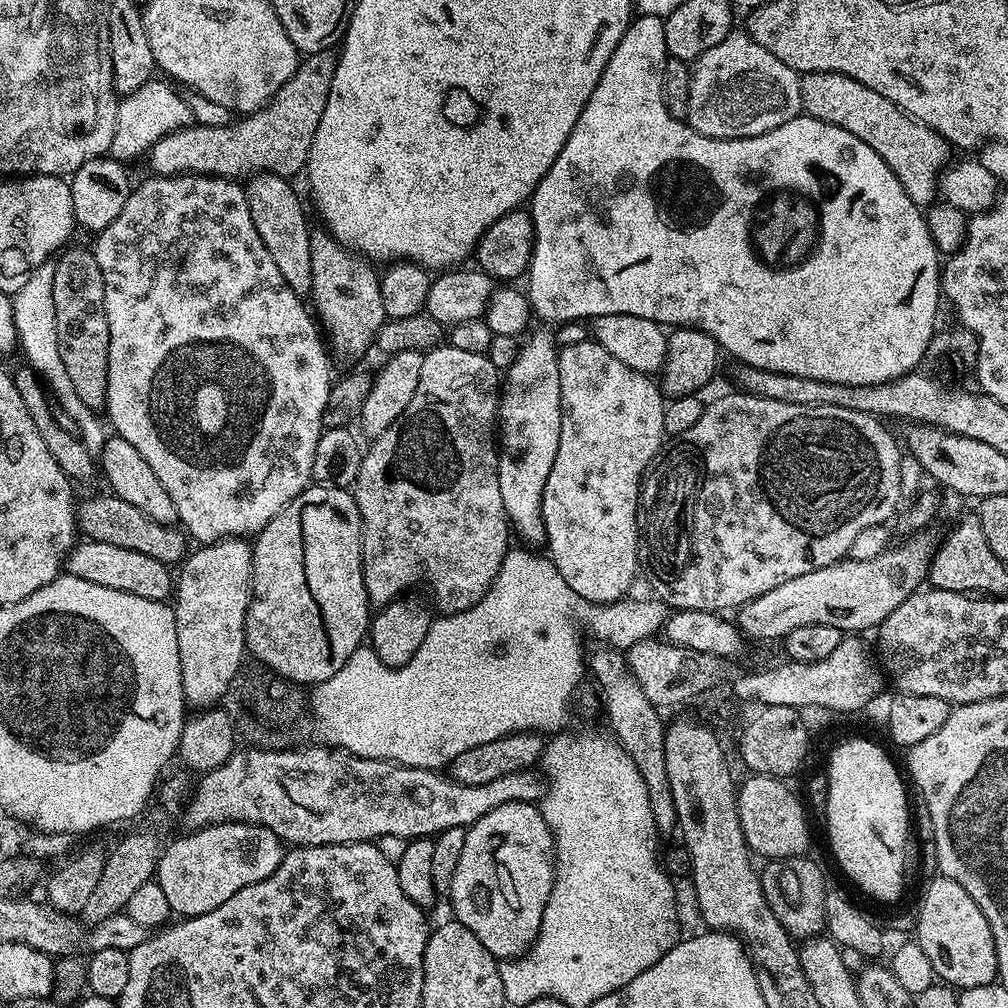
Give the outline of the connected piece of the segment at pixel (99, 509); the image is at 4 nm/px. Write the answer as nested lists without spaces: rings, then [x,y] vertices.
[[[111,494],[79,503],[77,529],[87,539],[110,542],[110,546],[122,546],[122,550],[138,550],[138,554],[150,554],[150,558],[158,558],[158,562],[169,566],[179,565],[190,551],[189,537],[179,527],[154,522],[138,506],[130,506],[130,502],[122,502],[122,498]]]

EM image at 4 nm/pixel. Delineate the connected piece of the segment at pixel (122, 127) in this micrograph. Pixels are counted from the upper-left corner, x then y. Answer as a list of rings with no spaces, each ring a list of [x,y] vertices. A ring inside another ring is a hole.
[[[153,78],[117,103],[114,137],[109,152],[113,159],[129,162],[140,155],[143,157],[161,138],[193,123],[190,106],[175,90],[167,79]]]

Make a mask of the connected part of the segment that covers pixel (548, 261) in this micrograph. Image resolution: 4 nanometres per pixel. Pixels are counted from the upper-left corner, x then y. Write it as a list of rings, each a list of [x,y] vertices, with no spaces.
[[[637,15],[628,25],[626,34],[622,34],[622,42],[618,42],[614,54],[610,54],[610,62],[606,62],[606,70],[602,70],[602,78],[598,78],[598,86],[594,86],[594,94],[590,94],[590,102],[586,102],[582,114],[578,114],[578,122],[574,122],[574,130],[570,130],[570,138],[566,138],[566,146],[562,146],[562,154],[558,154],[558,158],[554,158],[554,166],[550,166],[550,170],[542,178],[542,182],[538,182],[538,186],[533,190],[530,201],[530,215],[534,226],[534,238],[532,239],[532,257],[526,273],[526,281],[528,280],[526,295],[535,319],[537,316],[538,319],[552,324],[551,326],[559,326],[573,322],[584,322],[589,318],[605,316],[606,314],[634,314],[638,318],[650,318],[655,324],[661,326],[698,328],[701,332],[706,332],[709,336],[714,337],[721,349],[727,355],[729,352],[734,359],[740,360],[736,362],[741,365],[770,370],[771,372],[781,372],[782,374],[798,374],[802,378],[814,378],[822,382],[885,384],[898,379],[899,376],[906,376],[909,372],[917,371],[921,367],[920,359],[924,355],[926,357],[929,355],[932,338],[938,332],[936,311],[939,310],[940,304],[942,308],[942,293],[940,291],[942,253],[934,246],[934,238],[930,238],[930,230],[924,221],[922,208],[910,200],[906,190],[895,177],[894,171],[890,170],[890,166],[866,142],[855,137],[854,134],[850,134],[848,130],[838,126],[830,126],[830,122],[822,122],[807,114],[795,116],[790,122],[782,122],[782,126],[778,126],[766,134],[758,134],[741,140],[723,140],[722,138],[710,138],[706,134],[698,134],[698,130],[691,128],[685,121],[674,118],[670,114],[670,110],[666,110],[663,87],[652,88],[652,80],[659,81],[663,77],[664,67],[668,59],[670,57],[666,46],[664,20],[658,16]]]

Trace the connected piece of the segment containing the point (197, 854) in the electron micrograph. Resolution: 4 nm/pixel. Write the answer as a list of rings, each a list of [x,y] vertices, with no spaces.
[[[211,824],[208,828],[198,828],[184,835],[188,836],[174,841],[169,848],[167,845],[161,851],[154,877],[170,901],[170,910],[180,918],[210,914],[210,910],[218,910],[226,898],[234,898],[238,890],[254,882],[262,882],[262,878],[270,878],[270,874],[278,870],[286,851],[285,845],[274,833],[257,824]]]

